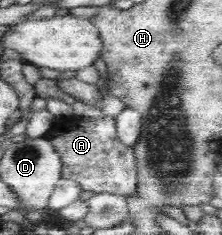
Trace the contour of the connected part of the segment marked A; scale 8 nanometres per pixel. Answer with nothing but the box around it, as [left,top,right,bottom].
[47,113,136,196]

